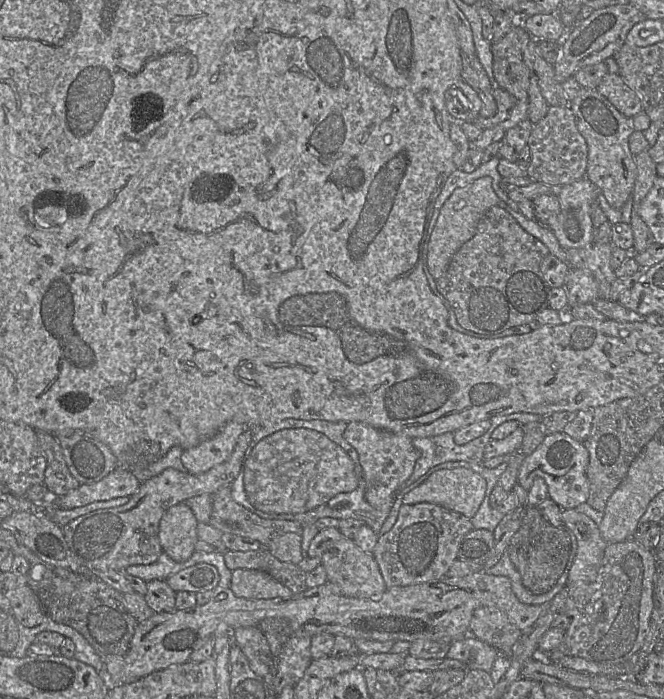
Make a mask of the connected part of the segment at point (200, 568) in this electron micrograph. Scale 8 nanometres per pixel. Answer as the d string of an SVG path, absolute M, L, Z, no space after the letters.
M197 563L167 578L166 583L175 592L199 593L211 591L220 580L217 568L207 563Z

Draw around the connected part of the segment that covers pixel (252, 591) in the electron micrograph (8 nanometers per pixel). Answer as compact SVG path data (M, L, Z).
M235 569L232 571L230 590L238 598L288 599L293 593L268 573L254 569Z

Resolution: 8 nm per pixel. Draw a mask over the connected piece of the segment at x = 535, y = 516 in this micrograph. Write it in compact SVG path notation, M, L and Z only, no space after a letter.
M528 507L519 530L512 537L508 553L519 572L523 586L534 595L542 595L556 585L564 573L571 554L569 531L546 521L537 507Z

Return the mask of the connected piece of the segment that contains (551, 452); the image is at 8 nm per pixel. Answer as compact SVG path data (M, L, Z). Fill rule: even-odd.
M564 432L549 434L522 463L518 473L518 484L529 491L534 479L542 478L548 486L549 498L552 501L562 510L576 510L580 505L587 503L589 497L588 464L589 453L583 443Z

